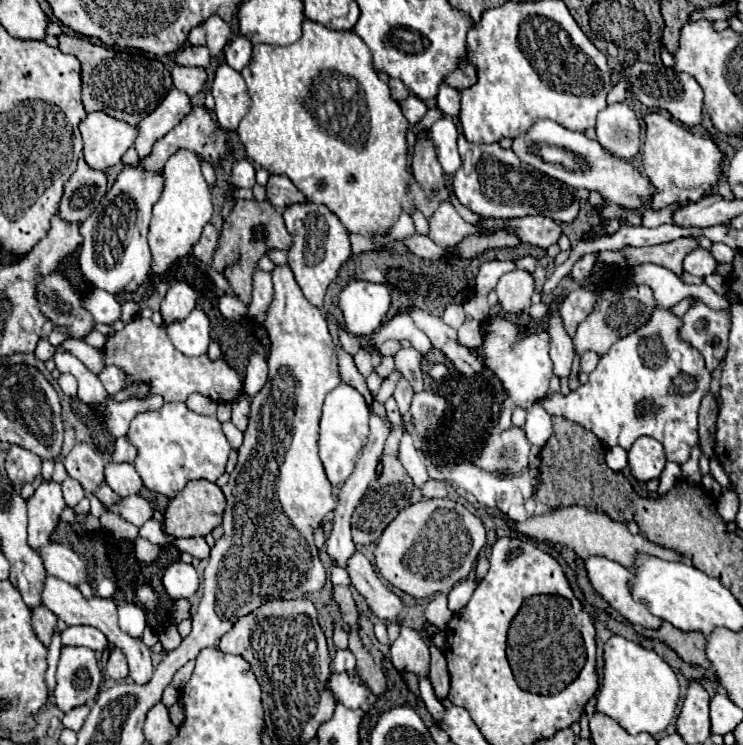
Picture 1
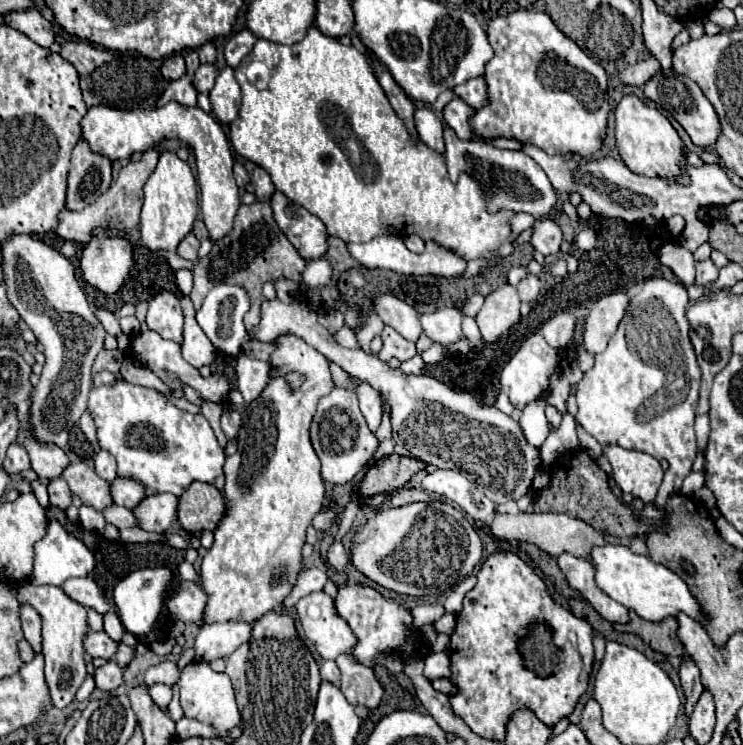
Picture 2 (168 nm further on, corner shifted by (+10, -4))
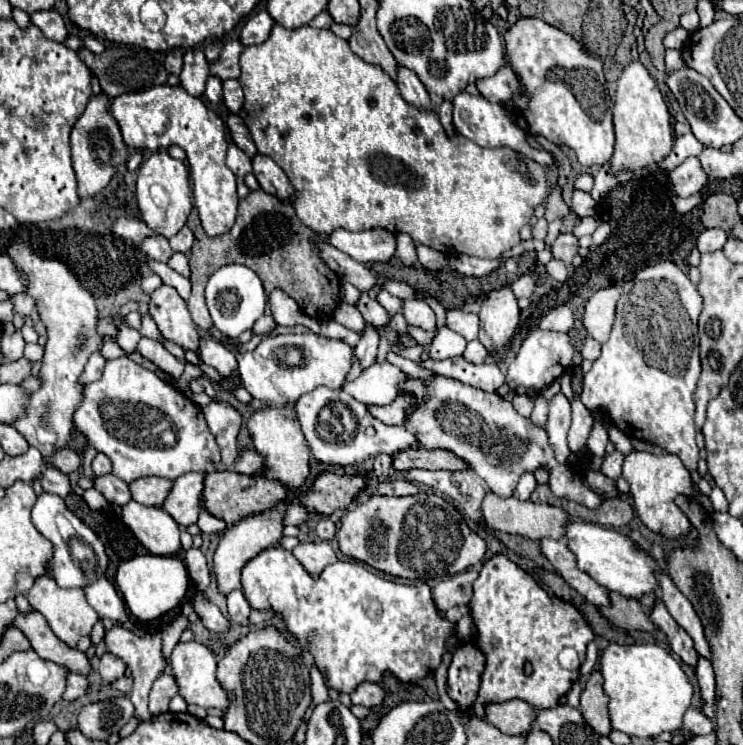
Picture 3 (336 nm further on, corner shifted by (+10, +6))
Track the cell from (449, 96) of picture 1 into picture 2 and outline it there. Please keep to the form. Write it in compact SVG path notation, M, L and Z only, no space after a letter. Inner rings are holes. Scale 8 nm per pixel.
M454 98L446 108L444 108L444 120L446 124L452 126L452 130L456 132L456 136L460 140L482 140L472 128L470 128L470 116L476 110L472 106L468 106L464 100Z

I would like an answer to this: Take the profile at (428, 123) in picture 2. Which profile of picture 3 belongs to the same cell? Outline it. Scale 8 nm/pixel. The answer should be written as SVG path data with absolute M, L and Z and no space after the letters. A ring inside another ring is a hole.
M400 68L400 72L398 72L398 82L396 82L396 84L398 84L398 88L400 88L402 98L404 98L408 104L420 108L422 112L434 110L434 108L432 108L432 102L430 102L430 96L428 96L428 92L426 92L426 88L424 88L424 84L420 82L420 78L418 78L414 72L410 72L408 68Z

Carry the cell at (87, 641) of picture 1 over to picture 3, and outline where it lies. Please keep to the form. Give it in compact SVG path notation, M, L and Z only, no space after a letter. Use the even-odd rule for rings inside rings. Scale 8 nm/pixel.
M114 626L110 630L104 632L104 644L106 650L120 656L132 670L134 676L134 688L130 694L130 700L134 704L134 716L140 722L146 722L146 718L152 718L152 714L148 712L148 692L152 688L152 682L164 672L166 660L162 658L162 644L160 644L160 634L146 634L146 636L136 636L134 632L126 630L124 626Z

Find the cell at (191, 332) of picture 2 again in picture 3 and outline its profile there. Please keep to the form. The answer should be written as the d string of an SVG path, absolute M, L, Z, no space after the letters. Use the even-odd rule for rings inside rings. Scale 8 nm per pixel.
M200 336L200 346L198 346L198 356L204 364L214 366L224 378L230 378L238 372L238 364L234 354L222 346L218 340L210 336Z

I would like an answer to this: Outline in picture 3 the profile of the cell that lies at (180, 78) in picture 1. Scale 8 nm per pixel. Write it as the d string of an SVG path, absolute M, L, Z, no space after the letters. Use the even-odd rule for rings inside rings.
M238 40L226 42L222 46L220 56L210 62L210 76L216 76L220 80L228 80L228 78L238 78L240 76L240 54L242 54L244 46Z

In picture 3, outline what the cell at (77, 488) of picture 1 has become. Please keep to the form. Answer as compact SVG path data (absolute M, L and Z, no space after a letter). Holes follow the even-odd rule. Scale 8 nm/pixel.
M48 466L42 474L42 488L46 492L52 492L52 494L58 494L58 496L66 498L70 494L70 480L58 468Z

